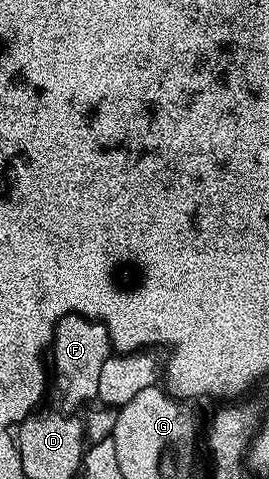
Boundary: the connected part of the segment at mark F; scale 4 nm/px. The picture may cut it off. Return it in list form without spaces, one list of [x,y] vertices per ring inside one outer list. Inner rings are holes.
[[[62,315],[55,323],[55,331],[51,335],[49,367],[55,370],[55,387],[63,394],[62,410],[67,413],[78,412],[82,403],[99,395],[101,368],[105,361],[113,354],[111,348],[112,332],[108,331],[104,323],[97,323],[94,319],[86,319],[83,315]]]

